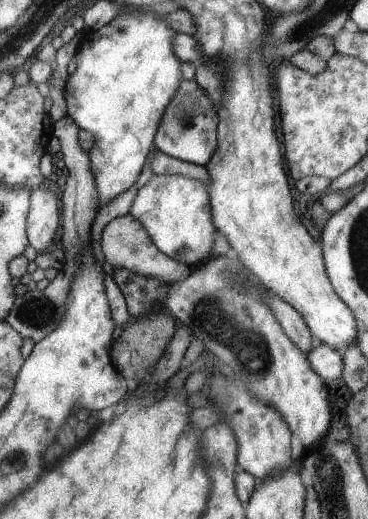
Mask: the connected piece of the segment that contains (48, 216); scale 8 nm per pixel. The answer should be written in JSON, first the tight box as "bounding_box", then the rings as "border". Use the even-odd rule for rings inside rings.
{"bounding_box":[29,188,62,253],"border":[[[39,188],[31,193],[31,212],[29,214],[29,239],[31,246],[40,253],[49,251],[55,242],[59,224],[62,224],[62,208],[59,198],[49,189]]]}

